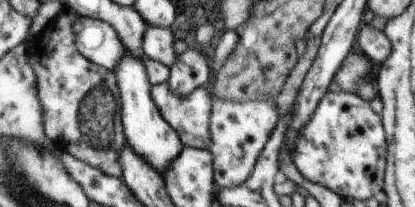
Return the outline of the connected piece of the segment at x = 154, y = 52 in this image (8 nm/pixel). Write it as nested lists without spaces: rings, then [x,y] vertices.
[[[148,25],[143,33],[142,51],[144,55],[155,62],[170,67],[176,59],[173,33],[168,27]]]

